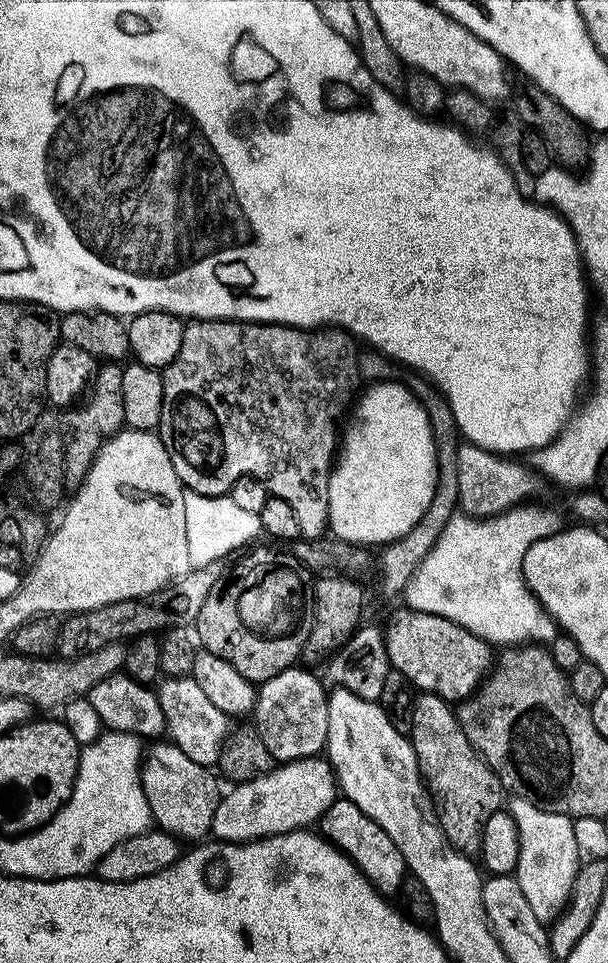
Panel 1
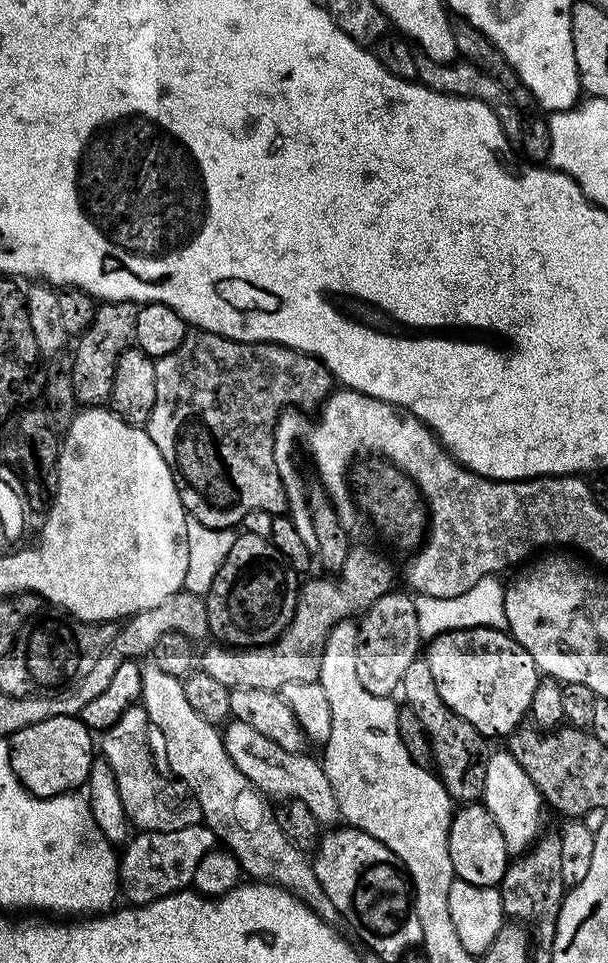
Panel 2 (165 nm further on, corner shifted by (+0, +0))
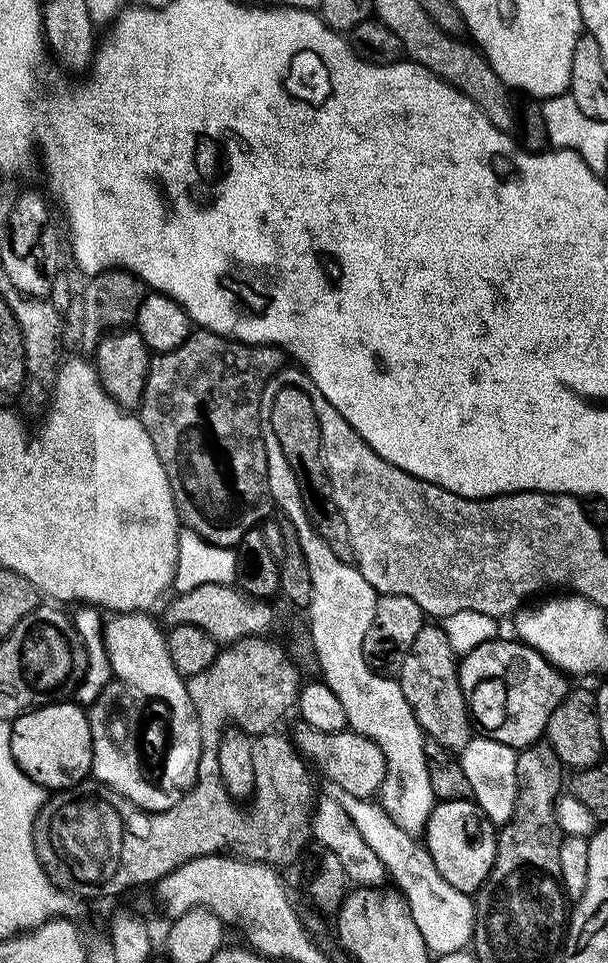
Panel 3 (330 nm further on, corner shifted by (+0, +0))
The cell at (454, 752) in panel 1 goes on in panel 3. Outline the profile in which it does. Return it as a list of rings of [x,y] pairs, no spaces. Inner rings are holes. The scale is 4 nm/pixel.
[[[425,622],[421,626],[401,662],[398,679],[402,694],[406,694],[406,702],[410,702],[410,710],[414,710],[414,718],[424,730],[425,737],[441,744],[447,752],[463,752],[474,738],[474,721],[468,714],[468,703],[462,694],[458,654],[450,646],[439,623]]]

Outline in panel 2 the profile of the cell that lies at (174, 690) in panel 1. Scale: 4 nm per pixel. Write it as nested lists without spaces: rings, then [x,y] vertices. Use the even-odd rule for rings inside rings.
[[[236,719],[223,725],[222,735],[224,749],[226,754],[230,754],[234,766],[238,766],[238,770],[242,770],[242,774],[246,774],[246,778],[250,778],[253,786],[260,789],[265,797],[284,796],[285,801],[297,800],[311,810],[321,825],[332,826],[337,823],[340,807],[330,786],[330,778],[326,778],[324,765],[317,757],[315,760],[309,754],[288,753],[278,746],[278,742],[271,741],[254,727]]]

